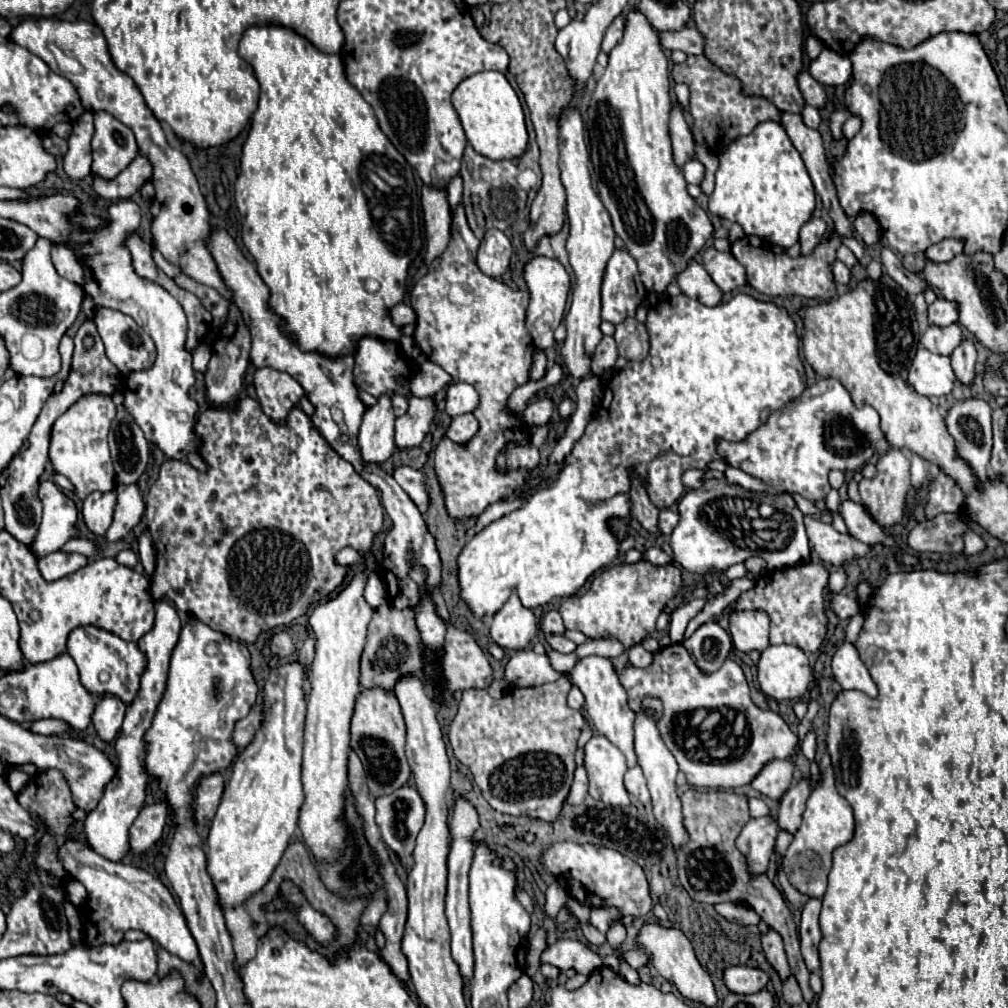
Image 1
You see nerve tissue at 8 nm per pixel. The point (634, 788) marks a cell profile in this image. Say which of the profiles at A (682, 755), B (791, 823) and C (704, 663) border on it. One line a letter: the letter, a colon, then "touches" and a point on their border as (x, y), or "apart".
A: apart
B: apart
C: apart

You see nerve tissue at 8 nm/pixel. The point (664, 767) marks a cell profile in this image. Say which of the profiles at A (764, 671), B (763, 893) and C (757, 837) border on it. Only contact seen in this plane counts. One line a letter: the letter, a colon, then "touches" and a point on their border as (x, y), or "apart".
A: apart
B: touches (682, 822)
C: apart

